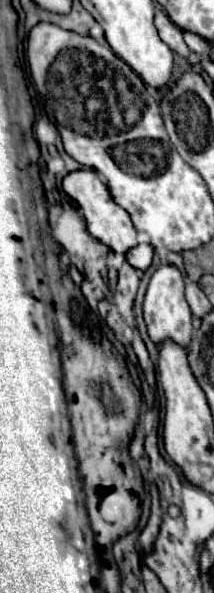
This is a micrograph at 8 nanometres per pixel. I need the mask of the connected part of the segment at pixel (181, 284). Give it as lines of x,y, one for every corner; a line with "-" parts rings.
161,265
147,287
145,303
143,303
143,313
145,313
145,323
151,341
155,343
157,349
161,349
163,341
173,341
181,347
187,347
191,341
191,309
185,301
185,279
181,277
179,269
173,265

